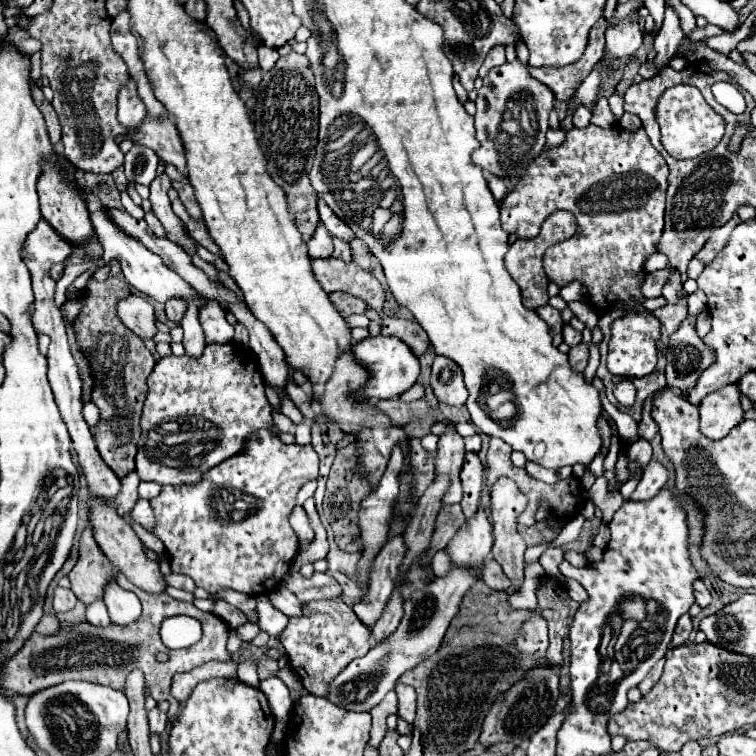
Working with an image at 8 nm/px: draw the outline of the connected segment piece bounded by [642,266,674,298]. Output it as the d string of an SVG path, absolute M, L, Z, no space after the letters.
M668 266L668 268L662 268L662 270L656 270L656 272L648 274L646 280L644 280L644 284L642 284L644 296L646 296L646 298L656 298L656 296L660 296L662 286L668 282L668 276L672 276L672 272L674 272L674 268Z

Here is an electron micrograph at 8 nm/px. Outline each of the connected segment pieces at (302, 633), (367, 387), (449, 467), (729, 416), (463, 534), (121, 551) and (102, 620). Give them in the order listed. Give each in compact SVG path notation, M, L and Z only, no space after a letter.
M342 598L336 600L318 600L318 602L308 602L302 606L304 614L300 618L290 618L286 630L280 634L280 642L286 648L286 654L290 658L290 666L296 670L300 676L302 684L308 688L310 694L314 696L324 696L324 684L332 680L340 670L344 670L354 658L364 656L372 648L372 636L370 628L352 612L350 606L342 602Z
M368 336L352 346L352 356L368 370L368 380L360 388L360 396L368 402L400 396L410 386L414 386L420 372L418 358L412 354L412 350L402 340L392 336L376 336L376 338Z
M450 422L446 432L440 436L436 452L436 476L448 476L448 492L446 496L442 496L442 506L458 504L462 500L460 468L464 454L464 438L456 432L454 424Z
M728 384L720 392L710 392L698 406L700 430L710 440L724 438L736 424L740 424L744 412L740 408L738 384Z
M480 508L476 516L470 518L468 524L454 534L454 538L446 544L444 552L450 556L452 566L480 570L484 564L484 556L490 554L492 544L492 524L484 508Z
M90 500L90 524L94 528L94 540L100 544L100 550L104 556L138 588L142 588L148 594L162 594L166 592L166 582L160 572L158 560L148 560L144 554L144 544L136 536L136 532L130 528L130 524L120 518L116 508L110 504L104 504L100 500Z
M96 600L86 608L86 620L94 626L108 626L110 624L110 618L108 618L108 612L106 612L106 606L102 600Z

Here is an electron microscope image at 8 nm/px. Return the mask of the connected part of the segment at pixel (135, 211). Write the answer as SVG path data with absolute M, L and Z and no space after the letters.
M122 191L120 193L121 203L126 212L128 212L132 217L136 219L144 218L144 211L141 206L137 206L132 199L129 197L126 191Z

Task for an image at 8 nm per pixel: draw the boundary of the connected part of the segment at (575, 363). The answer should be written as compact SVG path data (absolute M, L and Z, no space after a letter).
M578 344L578 346L570 348L570 352L568 352L568 362L570 362L572 370L584 372L586 362L588 362L588 346L586 346L586 344Z

